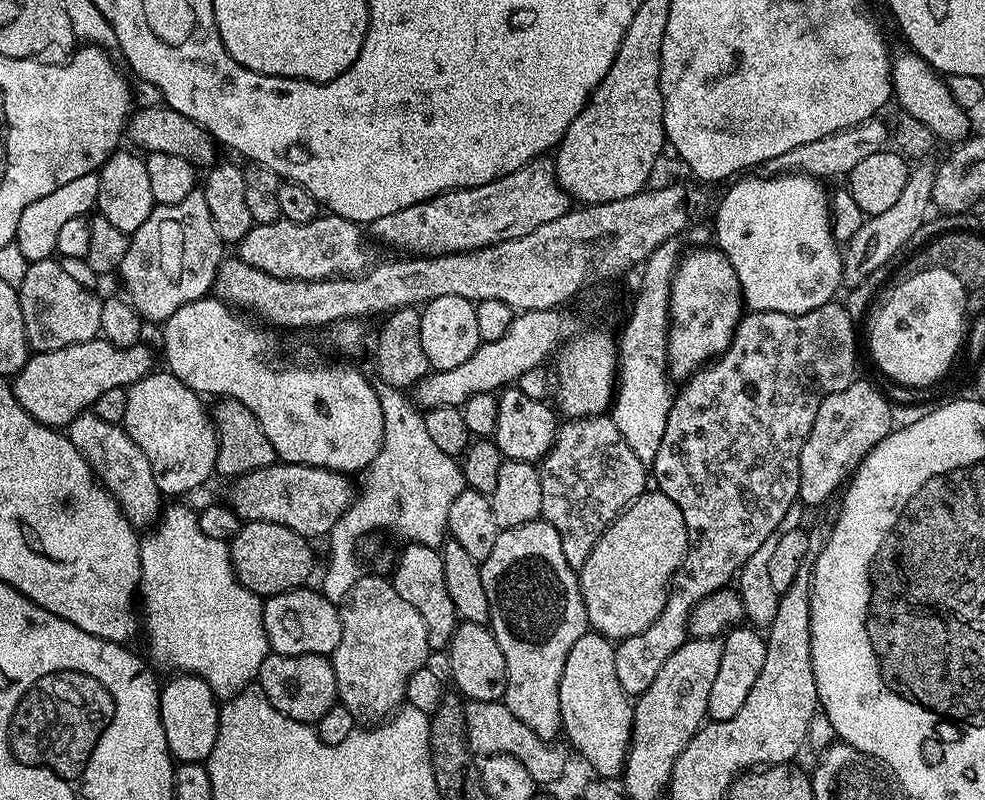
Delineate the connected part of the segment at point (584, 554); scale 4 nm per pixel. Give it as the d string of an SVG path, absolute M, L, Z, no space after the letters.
M601 414L565 419L556 429L552 449L538 467L542 478L541 517L558 530L566 562L579 570L594 550L594 542L646 490L646 466L638 462L638 454L630 450L611 415Z

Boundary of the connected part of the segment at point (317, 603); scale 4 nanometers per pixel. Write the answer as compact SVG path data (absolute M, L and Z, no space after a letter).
M312 586L295 588L277 596L270 596L264 600L264 629L268 646L272 652L278 654L314 654L315 656L331 657L332 651L338 646L342 638L342 618L337 605L324 597L319 590Z

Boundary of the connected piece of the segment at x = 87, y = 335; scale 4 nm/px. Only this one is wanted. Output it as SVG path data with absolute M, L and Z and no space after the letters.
M59 259L31 261L26 270L26 278L18 285L18 291L22 322L29 349L33 353L62 350L62 346L94 340L100 336L101 297L96 297L97 293L93 289L74 282L74 278L62 270Z

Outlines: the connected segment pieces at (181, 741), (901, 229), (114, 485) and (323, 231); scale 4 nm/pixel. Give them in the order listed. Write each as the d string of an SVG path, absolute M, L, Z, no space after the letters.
M176 674L173 677L168 685L160 688L160 717L162 730L166 730L166 746L173 761L199 764L207 761L210 750L214 750L221 705L202 678L187 674Z
M920 162L909 171L908 181L902 194L894 201L894 206L890 206L882 214L874 214L865 219L864 225L854 238L846 243L842 255L844 257L844 279L842 281L845 289L859 287L870 274L884 265L891 265L891 260L895 258L896 251L907 242L911 236L916 236L920 232L920 227L924 224L924 219L928 216L928 208L933 207L932 191L936 173L933 165L928 162Z
M89 410L69 422L66 434L70 442L74 442L82 458L86 458L96 479L118 502L122 514L126 514L132 527L137 530L151 529L160 518L162 494L158 490L158 482L146 454L142 454L128 431L121 425L102 422L102 418L98 418L95 411Z
M321 214L315 220L301 224L283 218L269 224L253 224L250 231L238 242L238 259L266 274L274 274L274 278L287 280L335 280L337 276L359 276L368 271L374 260L373 245L366 236L364 241L360 232L363 232L361 225L331 214Z

